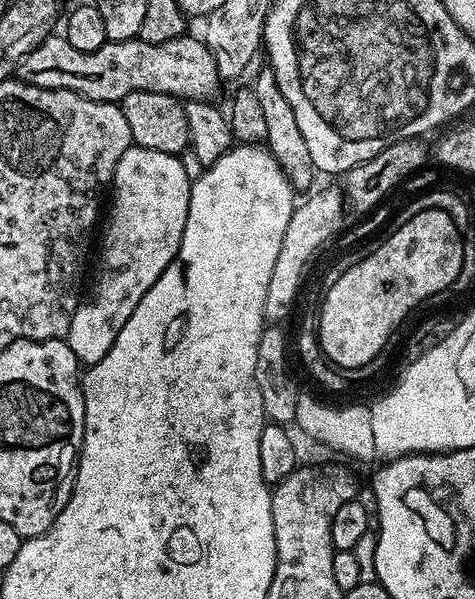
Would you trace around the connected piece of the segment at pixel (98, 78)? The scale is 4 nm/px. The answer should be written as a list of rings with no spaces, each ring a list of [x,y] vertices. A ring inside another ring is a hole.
[[[51,34],[44,42],[23,58],[16,70],[16,75],[27,84],[34,84],[40,88],[62,88],[78,92],[80,96],[86,96],[92,100],[106,102],[119,102],[127,94],[147,90],[148,92],[166,92],[180,98],[182,101],[214,99],[213,95],[223,87],[223,81],[219,70],[215,66],[215,58],[207,47],[204,39],[197,40],[192,34],[186,34],[175,38],[171,42],[143,42],[140,38],[135,40],[110,40],[99,50],[84,52],[75,50],[71,42],[65,40],[64,35]]]

